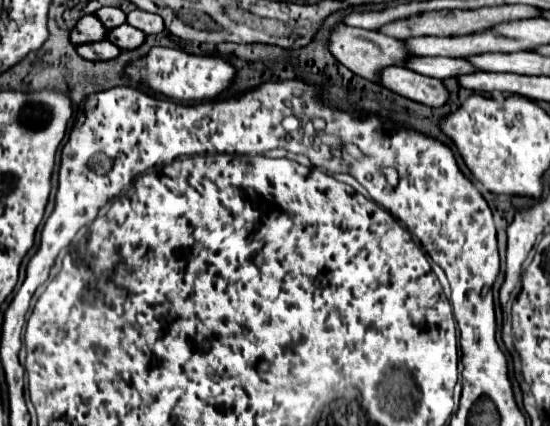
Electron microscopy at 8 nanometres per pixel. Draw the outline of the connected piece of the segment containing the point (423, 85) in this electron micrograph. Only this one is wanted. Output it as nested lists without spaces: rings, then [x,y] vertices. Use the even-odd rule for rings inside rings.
[[[405,66],[385,68],[381,72],[381,86],[431,108],[439,108],[449,100],[449,92],[441,80],[417,74]]]

